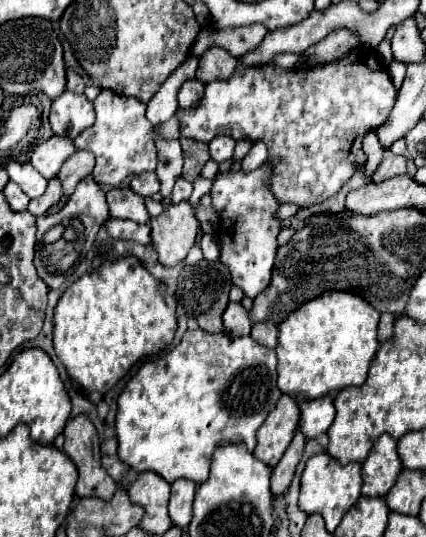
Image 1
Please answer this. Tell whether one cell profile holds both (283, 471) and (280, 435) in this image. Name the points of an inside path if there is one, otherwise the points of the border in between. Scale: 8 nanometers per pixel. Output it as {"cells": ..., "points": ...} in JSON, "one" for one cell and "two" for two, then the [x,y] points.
{"cells":"two","points":[[272,467],[280,462],[284,452],[292,443],[294,434],[299,429]]}

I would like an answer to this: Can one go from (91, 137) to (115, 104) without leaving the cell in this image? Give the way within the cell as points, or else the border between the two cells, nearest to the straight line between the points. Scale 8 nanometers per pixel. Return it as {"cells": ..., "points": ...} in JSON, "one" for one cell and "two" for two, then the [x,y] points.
{"cells":"one","points":[[96,139],[101,129]]}

